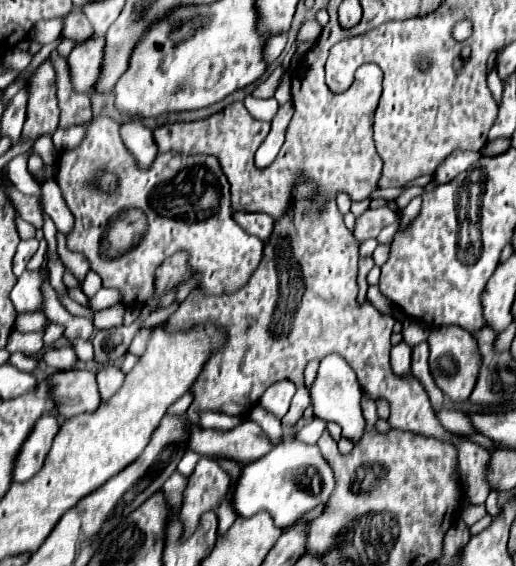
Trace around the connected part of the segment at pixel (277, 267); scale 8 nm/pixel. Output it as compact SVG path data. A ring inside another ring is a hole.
M300 179L292 189L290 211L276 219L274 231L264 243L262 261L250 281L242 289L224 295L206 295L194 289L166 323L168 331L178 331L178 327L190 327L190 323L210 319L230 331L230 343L210 359L206 371L202 371L190 389L194 401L186 417L198 429L198 411L240 417L258 403L272 383L290 379L296 387L302 387L304 369L310 361L340 353L354 369L360 389L372 401L384 399L390 403L388 423L392 429L456 443L462 489L472 505L484 505L492 491L490 483L486 483L490 455L480 445L454 437L438 423L430 399L414 375L396 377L392 373L390 335L394 317L374 309L368 299L362 305L358 303L358 247L360 243L344 225L344 217L334 199L320 199L318 185L312 179Z

